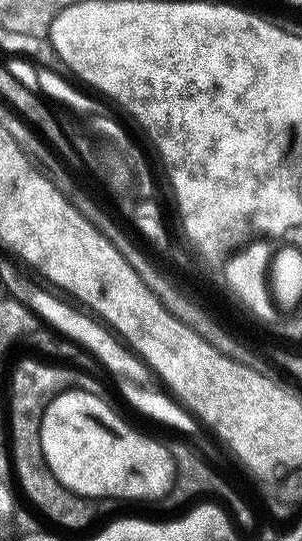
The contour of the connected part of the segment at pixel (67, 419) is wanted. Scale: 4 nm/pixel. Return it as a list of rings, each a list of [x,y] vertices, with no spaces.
[[[62,392],[53,398],[53,402],[49,402],[41,422],[41,450],[54,476],[66,488],[82,496],[162,501],[175,484],[175,462],[168,445],[126,424],[95,392]]]

